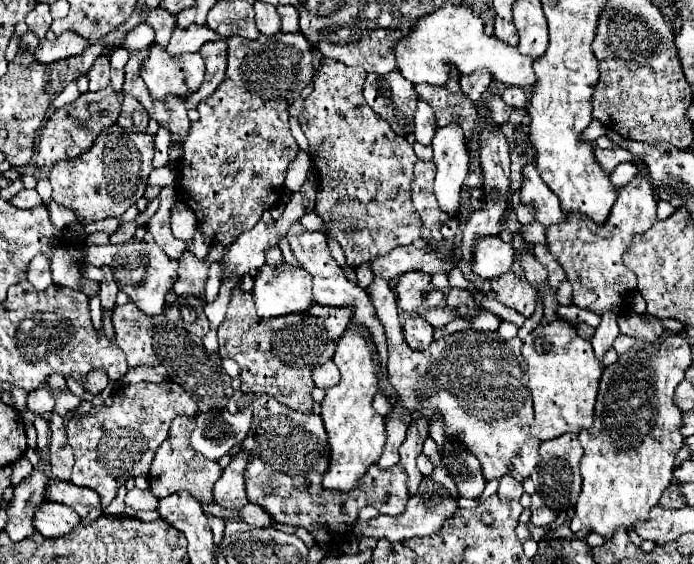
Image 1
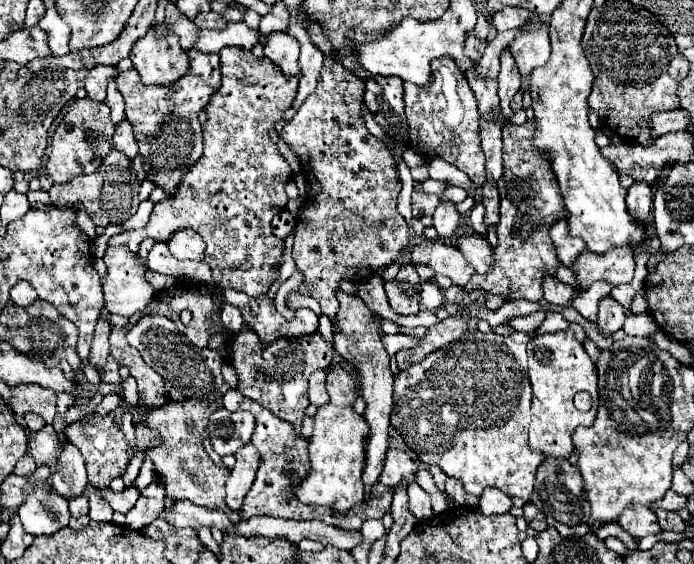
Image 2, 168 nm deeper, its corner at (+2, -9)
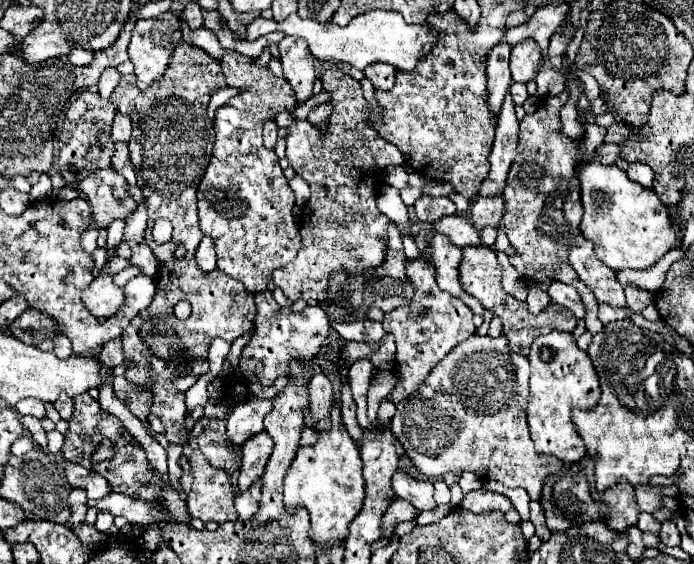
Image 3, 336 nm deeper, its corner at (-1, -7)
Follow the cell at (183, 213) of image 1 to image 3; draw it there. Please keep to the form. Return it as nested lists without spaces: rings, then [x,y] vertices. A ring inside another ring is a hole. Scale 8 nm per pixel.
[[[202,237],[196,249],[196,263],[204,273],[210,273],[216,269],[216,251],[214,251],[214,241],[210,237]]]

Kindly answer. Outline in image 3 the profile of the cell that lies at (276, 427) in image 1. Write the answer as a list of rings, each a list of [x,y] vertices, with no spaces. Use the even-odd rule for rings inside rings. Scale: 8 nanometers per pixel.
[[[256,481],[246,493],[236,497],[236,511],[238,517],[248,521],[258,511],[258,499],[260,499],[260,481]]]

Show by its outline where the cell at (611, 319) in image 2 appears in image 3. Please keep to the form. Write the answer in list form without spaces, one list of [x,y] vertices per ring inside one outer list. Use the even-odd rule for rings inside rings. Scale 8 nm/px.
[[[576,237],[570,247],[568,263],[576,269],[580,281],[596,295],[598,303],[608,303],[612,307],[624,307],[624,289],[616,279],[616,273],[596,259],[592,243],[584,237]]]

